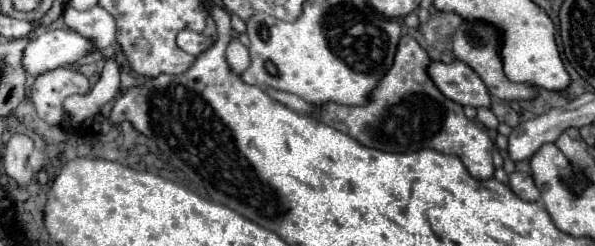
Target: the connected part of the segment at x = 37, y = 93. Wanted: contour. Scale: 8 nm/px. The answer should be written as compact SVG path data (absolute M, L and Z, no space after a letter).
M59 67L41 73L31 87L31 101L37 113L49 125L59 125L63 121L63 99L69 95L89 93L89 79L73 69Z

